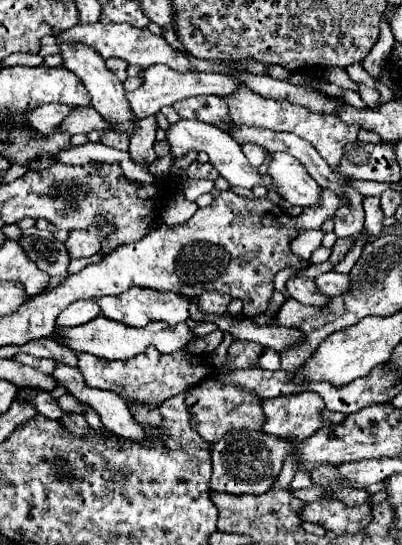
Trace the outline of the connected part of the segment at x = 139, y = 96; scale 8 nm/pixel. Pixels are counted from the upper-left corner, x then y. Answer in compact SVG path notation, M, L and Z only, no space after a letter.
M152 65L144 71L144 83L136 89L136 91L126 91L126 99L130 103L130 109L134 113L136 119L144 119L150 115L156 115L164 105L174 105L176 101L182 101L186 97L194 97L194 95L228 95L234 89L238 89L240 85L250 87L252 91L258 91L266 97L288 97L292 103L304 105L312 111L320 111L320 113L332 113L338 103L314 89L306 89L306 87L296 87L288 81L280 81L280 79L272 79L272 77L262 77L262 75L252 75L252 73L234 73L234 75L220 75L220 73L174 73L172 69L168 69L166 65Z

